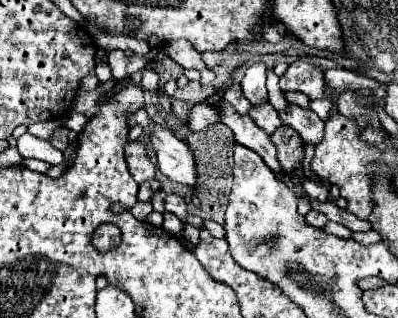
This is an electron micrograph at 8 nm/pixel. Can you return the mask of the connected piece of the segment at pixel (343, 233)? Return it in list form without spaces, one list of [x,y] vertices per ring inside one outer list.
[[[328,221],[322,229],[324,229],[326,233],[330,233],[344,239],[349,239],[352,234],[350,229],[333,221]]]

